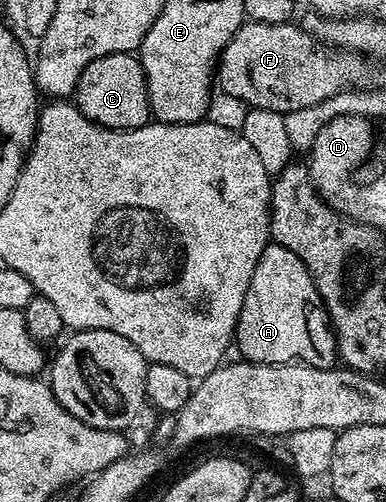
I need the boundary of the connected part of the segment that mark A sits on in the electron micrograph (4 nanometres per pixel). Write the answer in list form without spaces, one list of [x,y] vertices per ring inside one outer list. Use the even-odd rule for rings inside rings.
[[[273,242],[266,245],[256,270],[252,270],[252,282],[248,282],[248,294],[244,294],[244,306],[234,327],[233,343],[243,361],[252,364],[292,364],[301,362],[313,368],[332,368],[338,360],[338,344],[334,341],[334,328],[330,316],[322,305],[320,294],[308,274],[308,266],[284,246]]]

